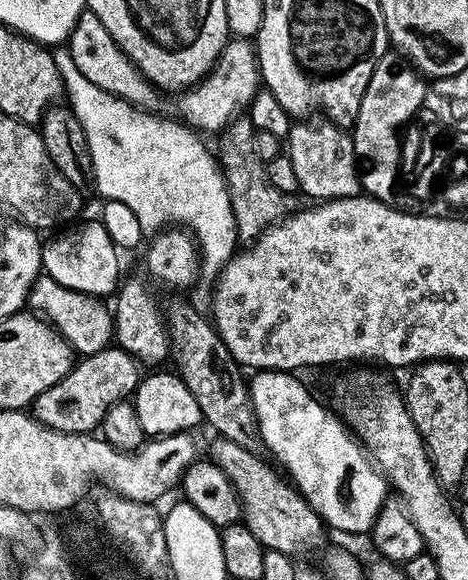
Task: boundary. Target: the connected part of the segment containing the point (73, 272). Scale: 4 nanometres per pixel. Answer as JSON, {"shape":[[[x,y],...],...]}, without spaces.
{"shape":[[[88,222],[83,228],[47,241],[43,249],[43,269],[59,285],[102,299],[114,296],[121,280],[119,248],[102,222]]]}

